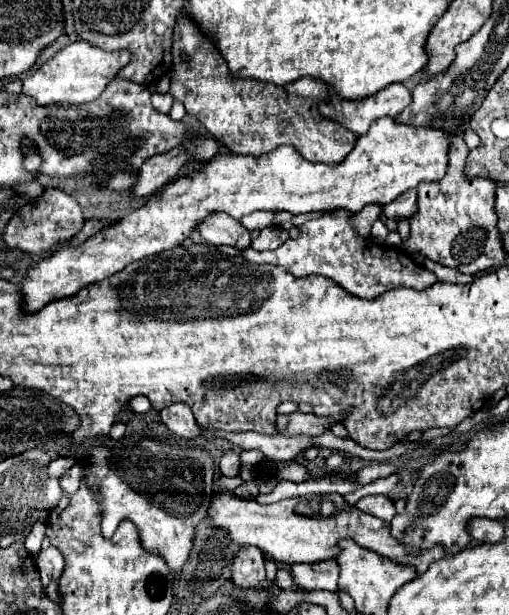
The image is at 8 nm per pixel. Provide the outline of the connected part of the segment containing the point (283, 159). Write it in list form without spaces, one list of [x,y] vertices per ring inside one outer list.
[[[381,117],[371,123],[369,131],[357,139],[355,149],[345,157],[345,163],[337,167],[309,163],[293,147],[279,147],[261,157],[217,155],[203,171],[191,171],[173,179],[161,191],[155,191],[145,205],[101,229],[79,247],[61,247],[29,267],[21,281],[21,309],[27,315],[37,313],[47,303],[75,295],[81,287],[125,269],[131,261],[177,247],[213,211],[225,211],[233,219],[239,219],[257,209],[291,211],[295,215],[333,209],[355,213],[369,203],[391,203],[397,195],[417,187],[421,181],[441,181],[449,165],[451,137],[463,131],[463,127],[457,131],[411,127],[397,123],[393,117]]]

